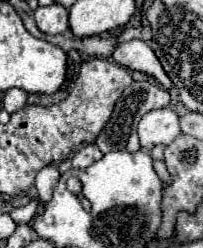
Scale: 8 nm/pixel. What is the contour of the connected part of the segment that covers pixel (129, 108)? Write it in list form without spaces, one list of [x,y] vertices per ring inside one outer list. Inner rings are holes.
[[[133,81],[123,93],[121,97],[117,99],[117,105],[115,105],[115,111],[111,115],[111,119],[107,121],[107,125],[103,127],[103,131],[99,133],[95,145],[103,151],[103,153],[109,153],[109,151],[119,151],[119,149],[125,149],[129,153],[135,153],[141,149],[139,145],[139,139],[137,139],[137,123],[139,119],[149,113],[151,109],[161,109],[161,107],[167,107],[171,101],[171,95],[167,89],[163,89],[161,85],[155,85],[155,83],[149,83],[149,81]]]

